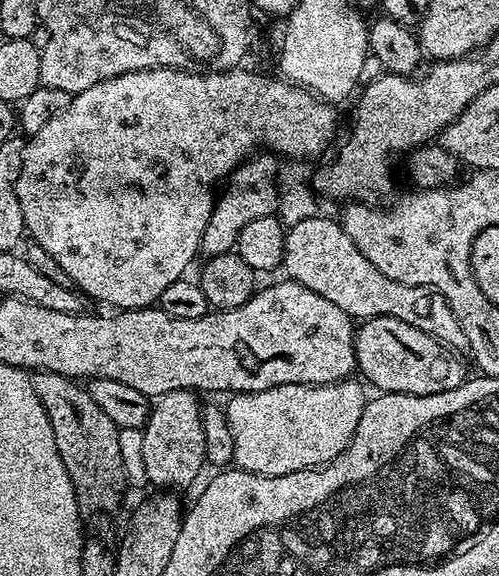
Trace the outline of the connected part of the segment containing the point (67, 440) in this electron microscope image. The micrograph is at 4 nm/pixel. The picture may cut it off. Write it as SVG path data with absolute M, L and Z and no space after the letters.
M45 369L31 374L34 391L50 419L58 455L66 466L66 475L74 483L74 495L81 518L112 513L124 497L124 445L120 442L122 430L94 403L87 388L77 378L58 375Z

